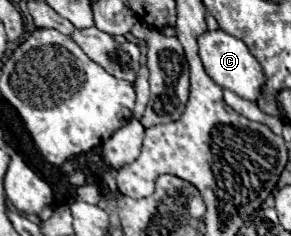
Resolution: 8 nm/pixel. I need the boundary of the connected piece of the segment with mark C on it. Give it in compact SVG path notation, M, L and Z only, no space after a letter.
M216 30L216 32L204 32L200 38L198 38L198 46L200 46L200 58L202 58L202 64L208 72L208 76L222 88L228 88L232 92L236 92L240 98L246 98L250 102L256 102L260 92L262 92L262 86L266 82L266 74L262 70L262 66L258 64L258 60L250 54L250 50L246 48L246 44L222 30Z

